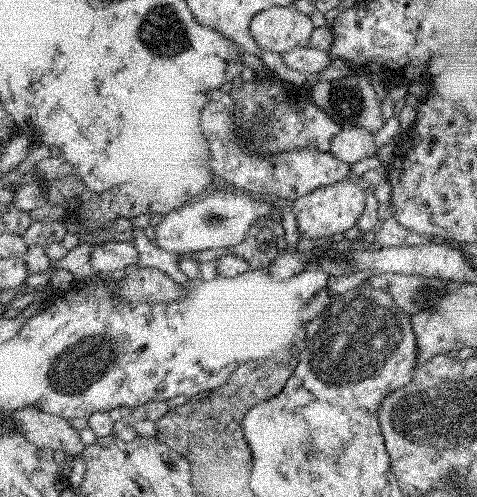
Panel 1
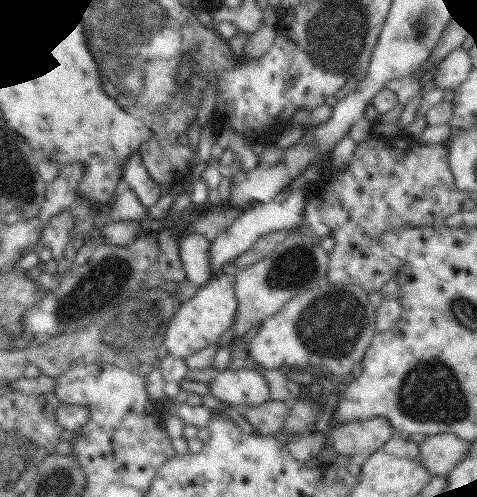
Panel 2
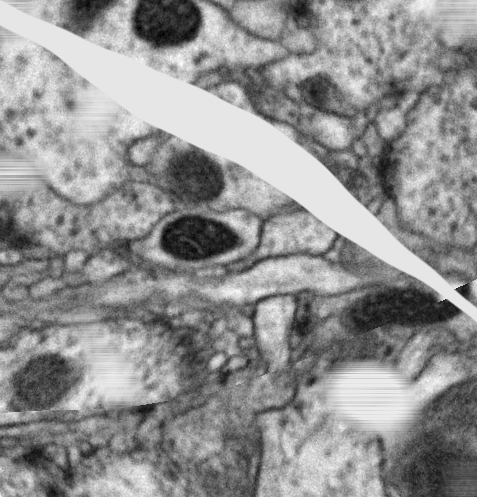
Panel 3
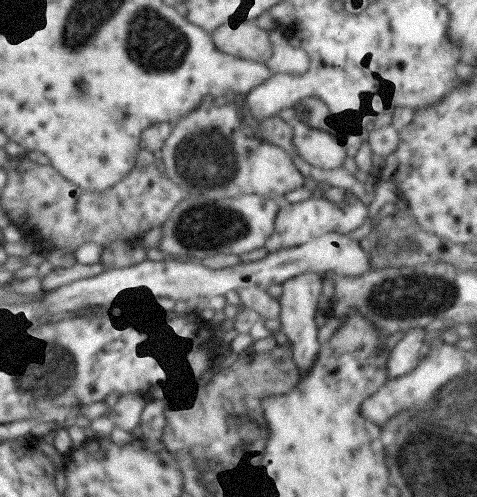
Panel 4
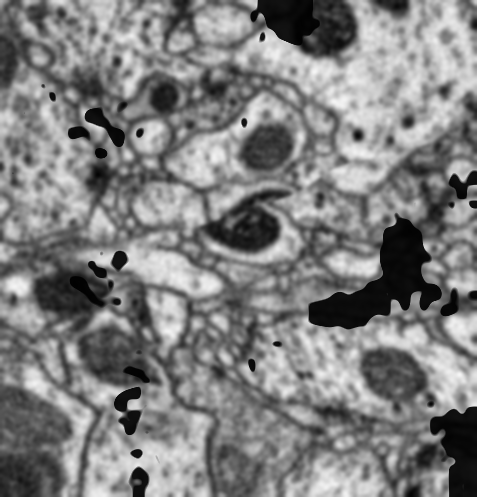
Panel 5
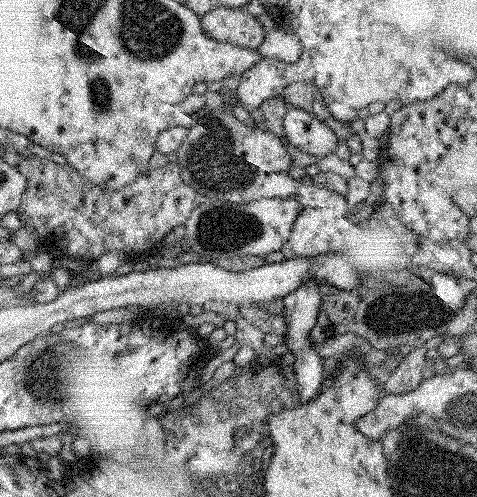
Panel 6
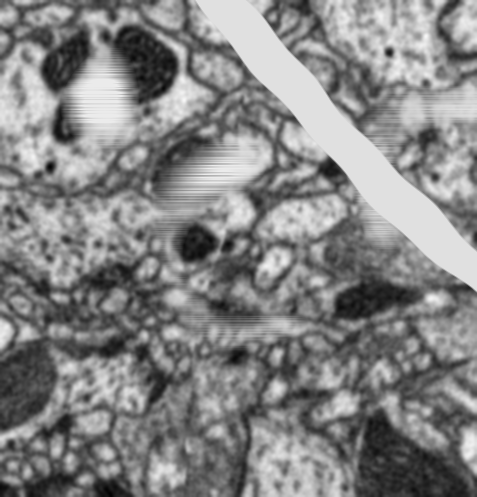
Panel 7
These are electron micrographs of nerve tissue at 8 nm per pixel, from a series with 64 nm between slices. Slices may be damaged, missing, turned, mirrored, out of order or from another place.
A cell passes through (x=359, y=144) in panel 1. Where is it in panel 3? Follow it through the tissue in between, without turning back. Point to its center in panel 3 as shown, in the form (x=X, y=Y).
(x=333, y=132)

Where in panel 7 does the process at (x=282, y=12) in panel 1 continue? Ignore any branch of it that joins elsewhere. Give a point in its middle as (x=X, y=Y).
(x=224, y=72)

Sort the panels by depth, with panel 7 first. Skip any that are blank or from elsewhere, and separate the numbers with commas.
7, 2, 6, 4, 3, 5, 1

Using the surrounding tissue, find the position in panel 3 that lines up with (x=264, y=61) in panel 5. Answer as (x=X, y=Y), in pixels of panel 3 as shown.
(x=228, y=50)

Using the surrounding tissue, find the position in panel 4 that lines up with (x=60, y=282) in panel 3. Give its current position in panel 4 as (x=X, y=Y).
(x=72, y=274)

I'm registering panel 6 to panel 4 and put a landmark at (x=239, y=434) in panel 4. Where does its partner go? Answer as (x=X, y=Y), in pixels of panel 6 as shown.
(x=243, y=450)

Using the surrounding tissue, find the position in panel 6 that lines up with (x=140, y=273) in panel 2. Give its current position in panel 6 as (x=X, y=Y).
(x=355, y=303)

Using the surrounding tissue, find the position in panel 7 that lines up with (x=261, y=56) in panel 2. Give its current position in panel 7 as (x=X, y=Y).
(x=97, y=413)

